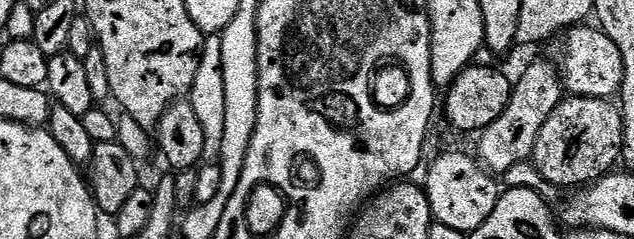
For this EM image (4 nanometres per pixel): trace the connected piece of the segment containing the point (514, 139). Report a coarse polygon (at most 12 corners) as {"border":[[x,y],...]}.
{"border":[[529,65],[500,115],[478,135],[482,165],[502,174],[526,161],[563,82]]}

